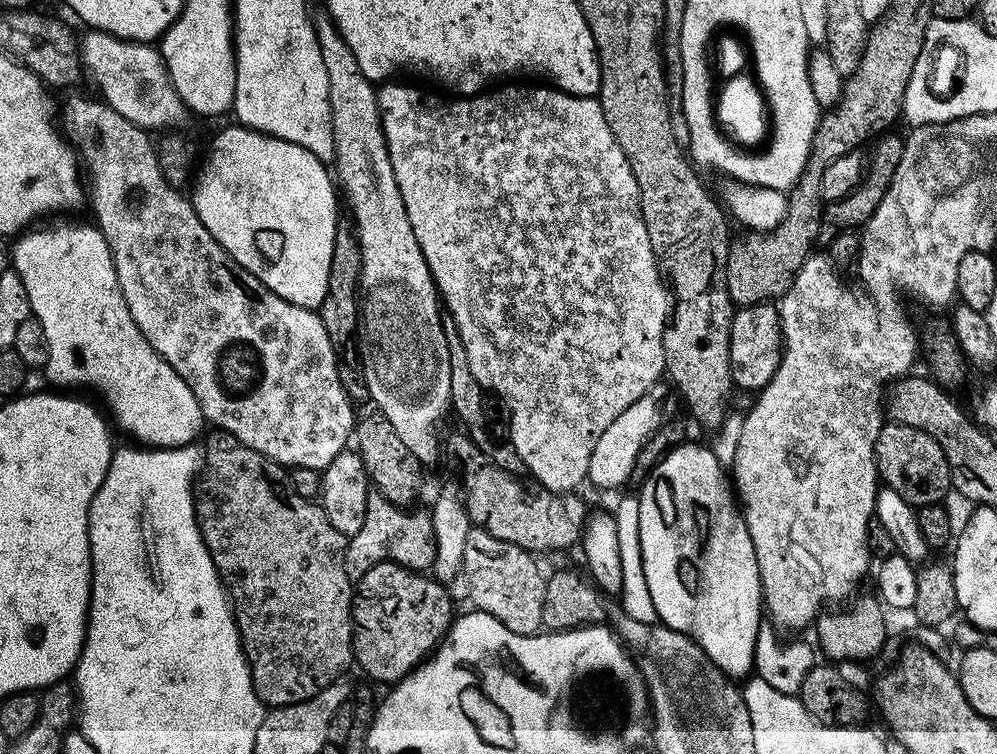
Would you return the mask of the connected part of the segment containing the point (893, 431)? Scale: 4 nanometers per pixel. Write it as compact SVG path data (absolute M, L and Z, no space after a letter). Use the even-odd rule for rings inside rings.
M885 423L876 439L876 470L887 488L897 491L913 506L939 504L952 488L953 471L942 446L938 446L930 434L914 426Z

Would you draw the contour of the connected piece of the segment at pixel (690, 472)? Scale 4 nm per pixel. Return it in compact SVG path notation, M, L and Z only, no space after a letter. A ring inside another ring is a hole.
M689 442L687 444L679 444L676 448L668 449L668 452L656 465L652 468L651 472L647 476L643 477L642 484L644 489L638 492L640 497L640 505L638 506L638 534L640 535L640 541L642 542L642 570L646 570L646 586L650 586L650 598L654 598L654 610L656 611L659 623L664 624L667 628L672 628L675 632L681 632L690 637L690 639L696 643L698 647L705 654L717 664L717 666L725 672L730 678L737 678L736 676L747 677L749 673L753 671L753 660L755 658L755 640L758 638L758 632L762 625L762 619L760 619L760 608L762 612L762 605L764 604L764 593L760 590L760 575L758 574L758 558L754 554L754 542L750 542L750 530L746 526L741 509L738 507L737 497L734 495L733 485L730 483L729 477L726 475L726 469L720 465L718 458L714 458L711 447L705 446L700 442Z

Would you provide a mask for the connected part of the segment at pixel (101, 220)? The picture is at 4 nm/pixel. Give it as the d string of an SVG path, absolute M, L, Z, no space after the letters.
M72 96L64 104L64 124L62 123L62 132L65 137L70 141L73 148L78 150L79 159L82 161L83 171L86 173L87 183L90 185L90 208L92 204L92 212L96 215L94 219L95 227L100 229L102 235L106 238L106 242L110 246L112 251L112 261L114 262L114 270L118 274L118 286L122 290L122 298L126 298L126 306L130 310L130 318L134 318L134 322L138 326L138 330L142 330L142 334L146 338L146 342L150 342L150 346L154 346L154 350L163 360L170 362L170 366L175 370L178 375L184 379L186 386L190 386L190 390L198 398L200 403L200 409L204 415L205 421L209 425L215 426L217 429L234 434L234 438L238 438L246 446L250 446L254 450L258 450L258 454L262 454L266 458L275 460L277 464L287 466L289 469L301 468L302 466L310 466L311 468L323 469L326 466L330 466L330 462L334 462L335 456L342 449L349 447L350 441L354 436L354 415L352 416L352 408L354 408L353 401L348 399L346 390L342 386L342 382L338 378L338 366L336 365L336 359L334 358L334 346L330 346L330 338L326 334L326 326L322 326L319 315L313 309L303 308L297 304L292 304L288 300L284 300L278 294L274 294L260 281L258 278L254 278L254 274L250 274L245 268L238 262L234 262L234 258L230 258L230 254L223 248L216 239L210 234L210 230L206 230L206 226L202 226L202 222L198 218L198 214L192 208L192 201L187 195L184 196L179 187L171 185L164 175L161 173L159 151L155 146L155 143L151 142L149 136L151 136L145 129L138 126L134 126L129 119L122 117L122 114L118 114L116 110L105 104L103 99L95 98L91 100L88 96Z

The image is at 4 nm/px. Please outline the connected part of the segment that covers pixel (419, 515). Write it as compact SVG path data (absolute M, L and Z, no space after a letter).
M369 495L362 530L350 537L348 548L344 552L344 565L349 580L360 580L362 574L370 570L370 566L378 566L378 562L387 560L401 564L412 572L427 573L431 569L436 561L436 539L432 518L427 511L414 511L395 505L382 495Z

